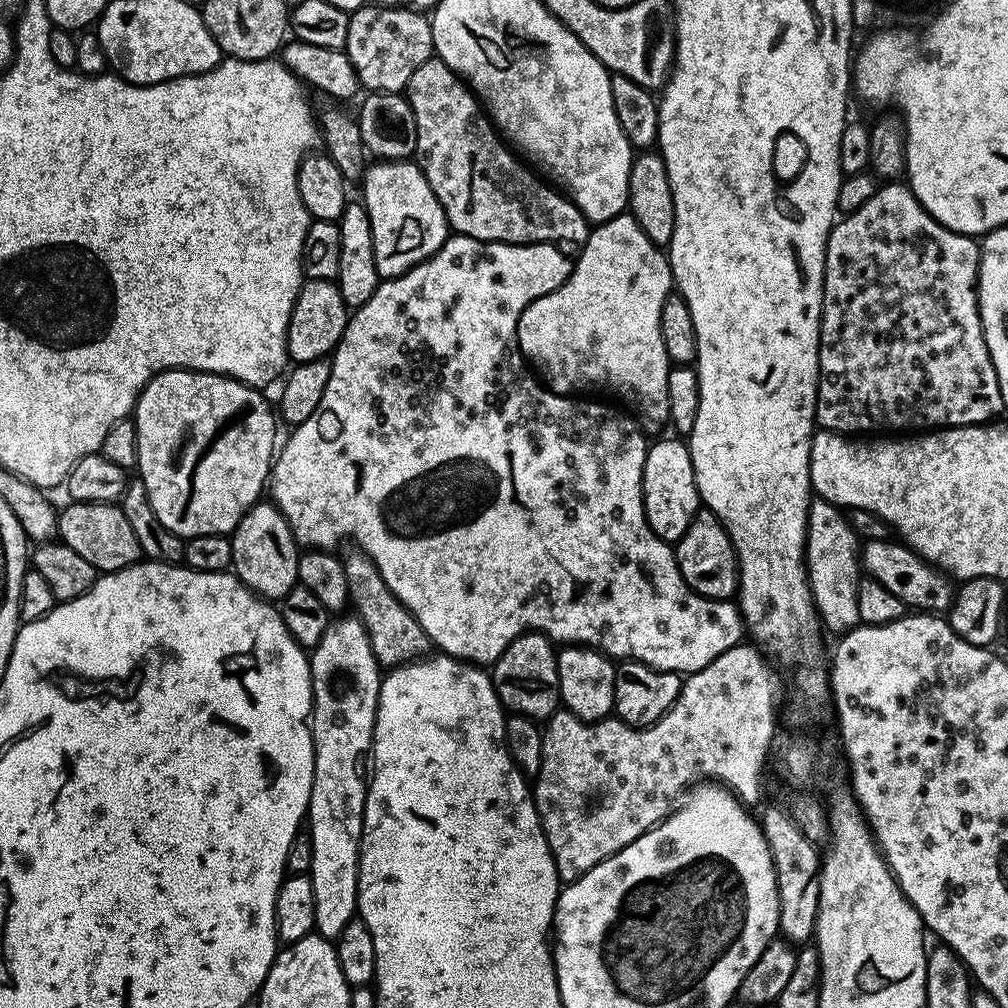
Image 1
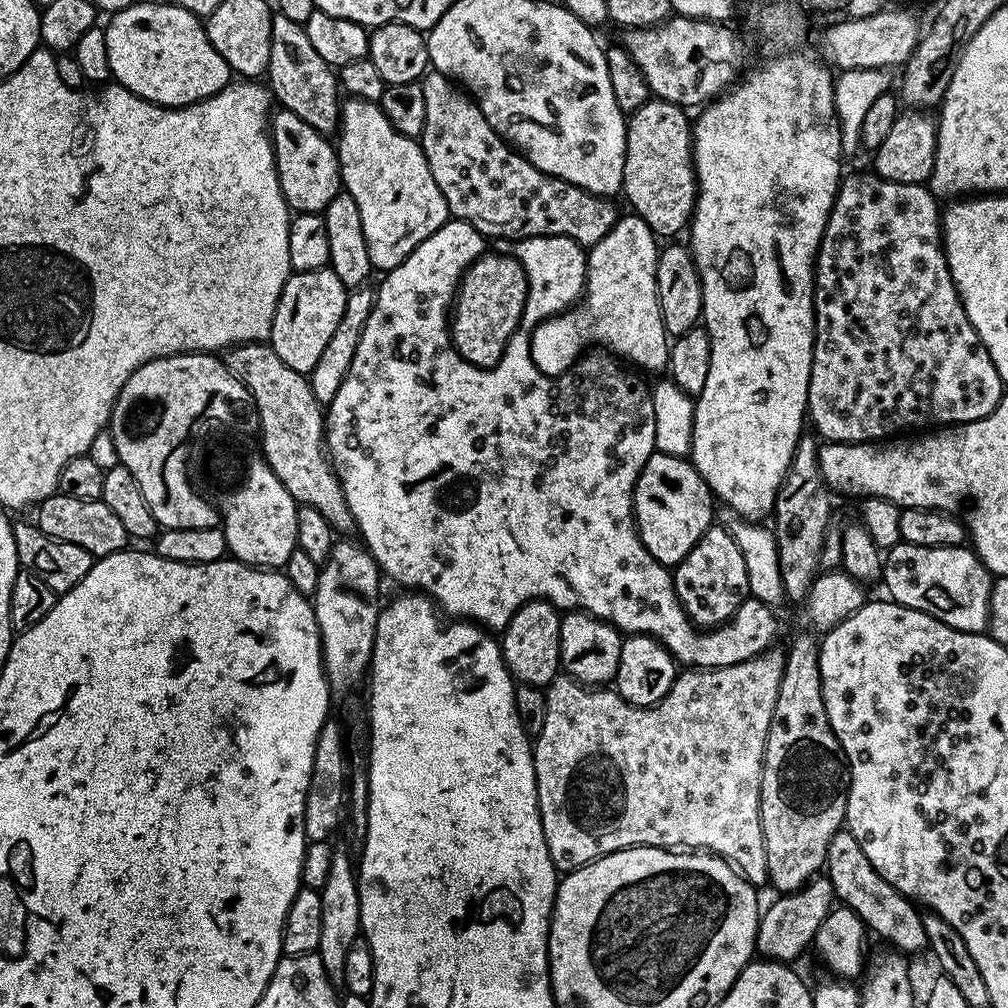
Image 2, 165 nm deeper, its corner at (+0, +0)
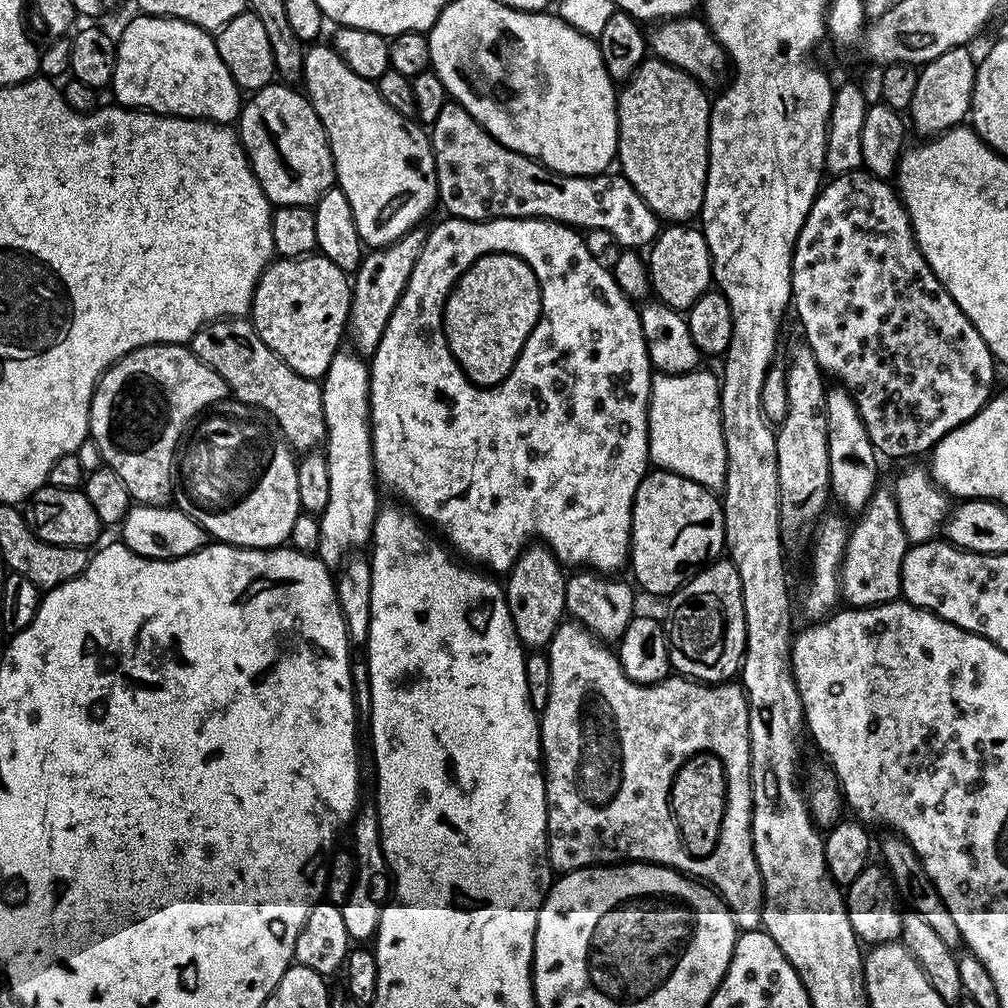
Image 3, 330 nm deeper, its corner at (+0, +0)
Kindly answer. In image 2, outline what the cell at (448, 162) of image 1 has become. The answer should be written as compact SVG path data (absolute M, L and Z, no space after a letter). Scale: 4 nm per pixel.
M429 70L424 73L420 85L426 98L426 126L418 137L418 143L424 150L430 174L434 174L434 182L438 182L438 190L442 190L449 213L455 219L473 224L485 238L513 241L529 240L535 236L565 236L581 246L598 243L616 225L615 199L594 196L538 170L526 157L509 147L492 129L490 122L486 122L471 95L457 87L449 76Z

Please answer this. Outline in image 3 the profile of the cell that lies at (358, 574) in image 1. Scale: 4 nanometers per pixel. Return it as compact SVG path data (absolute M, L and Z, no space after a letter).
M225 318L214 320L211 324L197 330L192 336L190 347L203 364L208 364L228 383L228 391L235 399L244 404L251 404L254 408L261 408L268 413L272 423L280 427L280 433L288 441L288 447L297 453L303 454L319 449L326 434L326 418L322 406L322 390L315 380L298 374L262 338L256 333L256 327L244 318Z

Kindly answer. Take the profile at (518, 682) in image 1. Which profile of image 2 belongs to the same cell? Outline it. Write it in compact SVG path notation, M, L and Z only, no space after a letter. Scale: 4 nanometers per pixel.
M528 600L510 618L502 630L499 645L504 653L504 665L513 681L544 688L561 671L560 618L558 609L546 600Z

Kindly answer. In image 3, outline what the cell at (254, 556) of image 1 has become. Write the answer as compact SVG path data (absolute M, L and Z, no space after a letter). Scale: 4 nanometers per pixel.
M235 398L219 400L211 408L205 408L202 416L208 419L204 428L198 429L193 436L183 437L174 461L175 507L194 518L213 541L221 544L236 544L240 548L283 545L290 530L294 530L294 518L300 516L302 509L298 502L298 460L280 433L280 427L272 423L261 408Z

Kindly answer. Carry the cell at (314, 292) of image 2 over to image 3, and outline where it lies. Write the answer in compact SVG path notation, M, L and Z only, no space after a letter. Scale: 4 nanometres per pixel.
M319 254L280 258L268 265L252 295L250 323L256 327L256 333L298 374L319 381L330 366L334 354L341 351L340 339L345 339L348 326L348 311L352 301L352 285L349 273L343 272L330 258Z

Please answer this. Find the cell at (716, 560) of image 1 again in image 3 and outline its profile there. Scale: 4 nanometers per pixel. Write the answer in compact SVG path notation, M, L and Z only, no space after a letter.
M721 558L700 569L681 588L671 593L668 604L668 620L663 621L664 635L668 637L668 662L679 675L698 680L702 684L723 684L739 673L744 663L746 642L746 618L742 606L742 582L731 559Z

